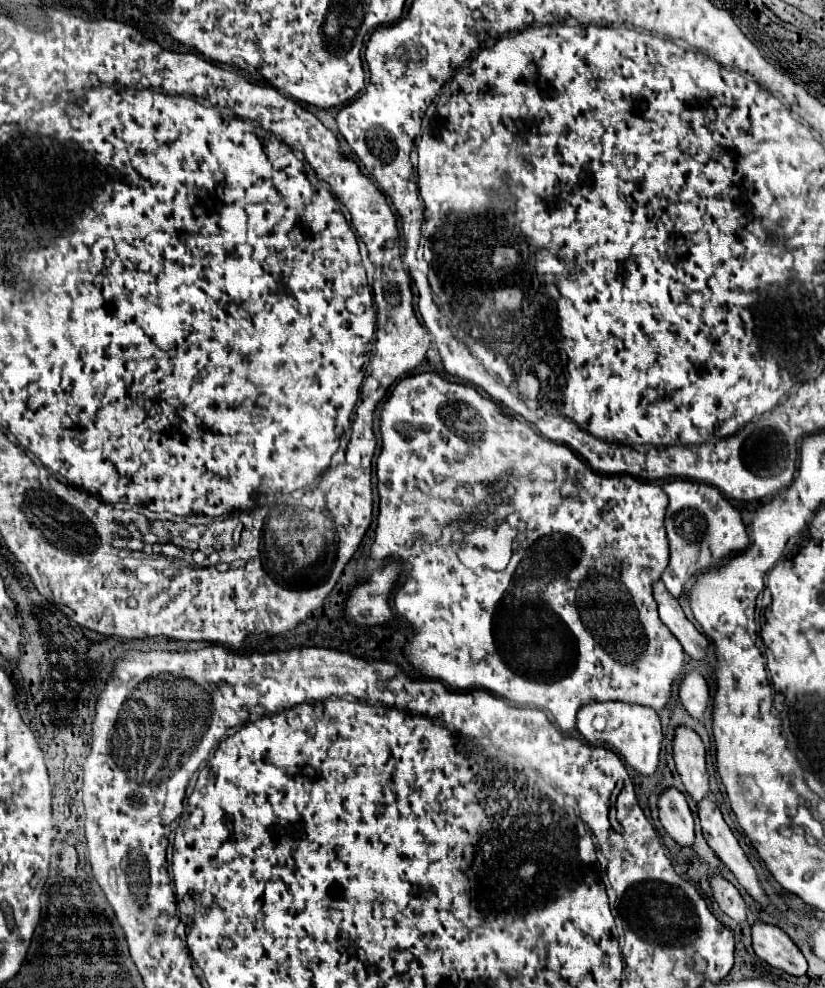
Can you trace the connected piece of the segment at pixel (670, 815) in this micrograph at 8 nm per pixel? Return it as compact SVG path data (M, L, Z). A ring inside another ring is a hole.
M667 789L659 799L659 819L671 839L681 847L691 847L695 841L695 821L687 799L677 789Z

